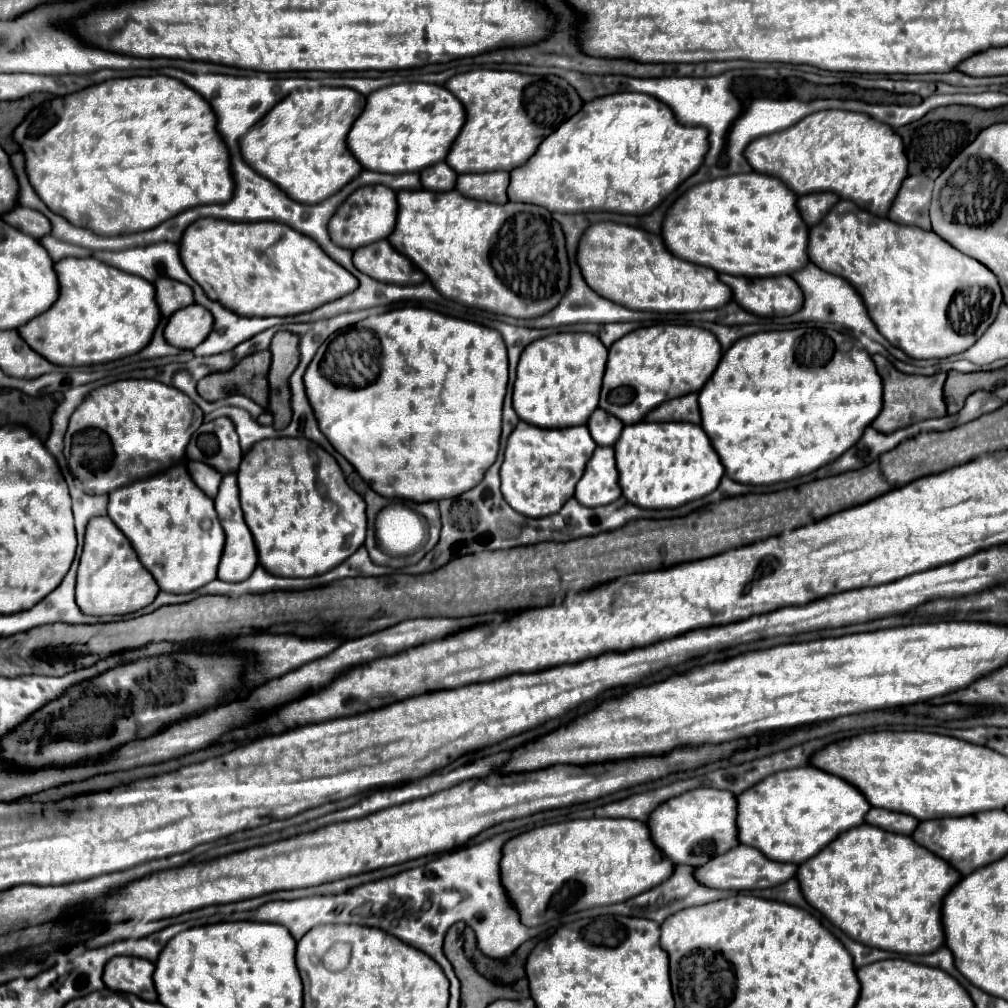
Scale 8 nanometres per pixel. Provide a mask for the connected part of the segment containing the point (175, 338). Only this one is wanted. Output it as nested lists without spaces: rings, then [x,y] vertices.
[[[190,304],[182,310],[176,310],[168,318],[168,324],[164,328],[164,338],[168,344],[176,348],[192,350],[194,346],[198,346],[198,342],[206,338],[212,322],[214,318],[206,308],[198,304]]]

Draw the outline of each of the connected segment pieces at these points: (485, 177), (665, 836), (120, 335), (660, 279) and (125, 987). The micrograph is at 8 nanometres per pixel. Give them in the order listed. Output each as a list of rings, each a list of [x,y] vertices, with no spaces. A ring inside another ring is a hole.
[[[486,172],[486,174],[460,174],[456,190],[468,198],[482,198],[486,202],[508,202],[508,172]]]
[[[714,788],[712,792],[690,790],[662,802],[662,806],[658,806],[648,818],[654,844],[666,854],[666,858],[670,858],[670,862],[688,866],[702,866],[710,858],[726,854],[730,848],[738,846],[734,828],[734,798],[736,796],[732,792]]]
[[[64,258],[54,264],[54,272],[60,284],[58,300],[40,316],[32,318],[18,328],[26,344],[42,354],[48,362],[56,366],[92,366],[112,362],[130,354],[140,352],[152,338],[154,328],[158,326],[160,314],[154,302],[154,286],[138,276],[126,274],[114,266],[106,266],[96,258]]]
[[[596,222],[590,224],[586,234],[578,242],[576,262],[580,266],[582,278],[594,288],[602,298],[628,306],[630,310],[648,310],[648,312],[696,312],[696,310],[714,310],[730,302],[730,288],[718,280],[718,274],[712,268],[698,266],[670,254],[658,234],[644,232],[642,228],[616,224],[616,222]]]
[[[114,956],[104,966],[104,984],[114,992],[136,994],[146,1002],[156,1002],[156,990],[152,982],[154,964],[134,956]]]

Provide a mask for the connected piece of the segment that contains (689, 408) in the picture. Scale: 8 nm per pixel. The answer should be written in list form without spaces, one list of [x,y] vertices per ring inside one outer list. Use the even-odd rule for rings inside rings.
[[[688,394],[682,398],[674,398],[670,402],[664,402],[662,406],[658,406],[650,414],[646,414],[644,422],[692,422],[692,424],[700,424],[698,394]]]

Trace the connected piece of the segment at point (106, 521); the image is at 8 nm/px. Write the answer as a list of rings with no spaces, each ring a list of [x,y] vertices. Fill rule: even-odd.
[[[98,516],[88,522],[76,582],[76,602],[84,614],[122,616],[142,610],[144,606],[154,602],[160,586],[136,556],[138,554],[132,548],[130,540],[118,530],[118,526],[114,526],[108,516]]]

